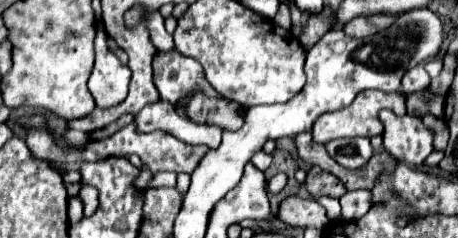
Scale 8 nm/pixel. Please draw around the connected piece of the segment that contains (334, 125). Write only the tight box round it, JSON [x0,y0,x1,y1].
[312,91,406,143]

